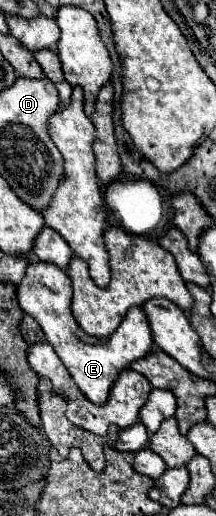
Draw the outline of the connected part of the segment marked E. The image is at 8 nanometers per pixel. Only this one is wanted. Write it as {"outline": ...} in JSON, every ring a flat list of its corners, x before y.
{"outline":[[29,263,25,277,17,285,17,299,25,313,29,313,43,329,47,341,59,355,61,363,71,373,73,381,81,389,81,393,93,403,105,403,109,397,109,387,113,385,119,371,127,369,133,361,151,353,153,337,145,313,141,307,131,307,125,321,113,331,109,337,93,337,87,335,75,321,71,313,71,279,65,275,63,269,55,267,53,263]]}

